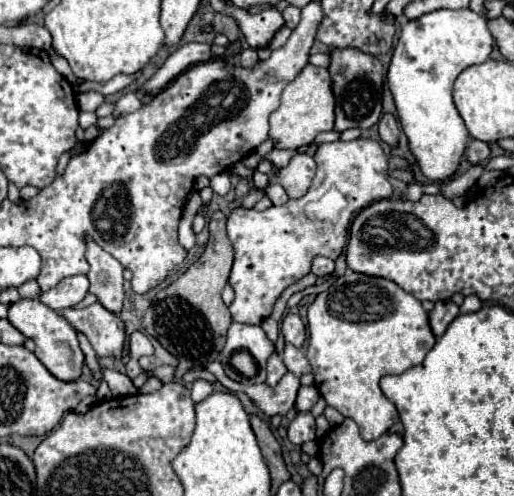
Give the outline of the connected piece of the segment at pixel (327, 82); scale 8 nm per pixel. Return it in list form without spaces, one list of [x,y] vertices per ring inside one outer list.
[[[307,64],[301,74],[283,90],[281,106],[271,114],[269,136],[277,142],[275,148],[299,148],[315,140],[323,130],[333,130],[335,122],[335,96],[333,82],[327,68]]]

